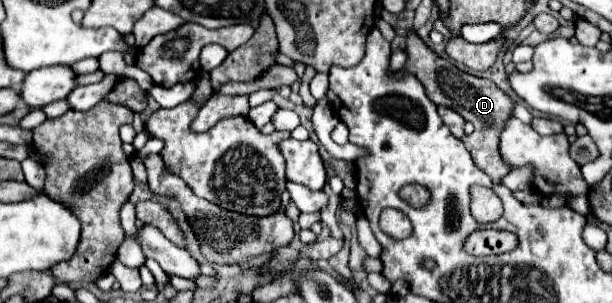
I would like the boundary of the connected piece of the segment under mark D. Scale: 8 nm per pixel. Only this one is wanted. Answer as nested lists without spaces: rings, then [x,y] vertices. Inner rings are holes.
[[[415,32],[407,34],[405,48],[407,48],[409,60],[401,72],[413,72],[425,84],[429,98],[437,106],[451,106],[455,112],[459,112],[465,120],[469,120],[475,126],[475,132],[469,136],[463,136],[461,142],[469,150],[475,166],[481,168],[485,174],[489,174],[493,182],[499,182],[511,170],[511,168],[505,168],[505,164],[501,164],[501,156],[497,152],[497,136],[505,124],[505,116],[511,116],[511,106],[513,106],[511,98],[495,82],[467,74],[459,70],[455,64],[451,64],[449,60],[437,56],[431,48],[423,44],[423,40]]]

